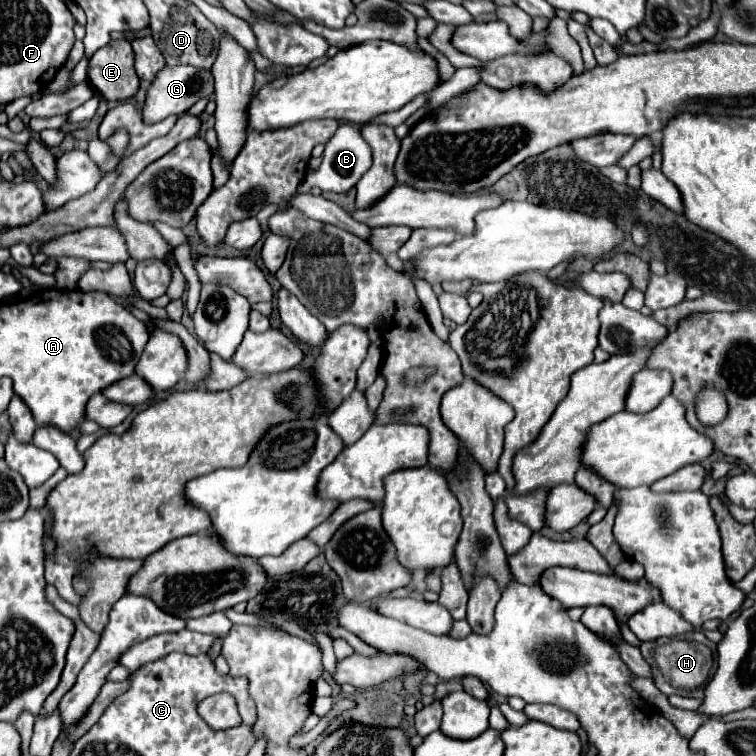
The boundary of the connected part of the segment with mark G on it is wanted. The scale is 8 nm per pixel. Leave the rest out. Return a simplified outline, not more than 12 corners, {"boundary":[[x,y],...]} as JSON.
{"boundary":[[166,66],[142,106],[144,122],[186,112],[214,94],[210,70]]}

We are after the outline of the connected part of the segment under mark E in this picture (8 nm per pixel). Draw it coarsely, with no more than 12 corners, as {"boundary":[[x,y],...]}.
{"boundary":[[128,40],[94,52],[90,84],[106,100],[138,92]]}

